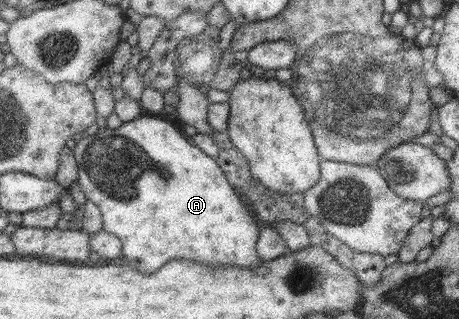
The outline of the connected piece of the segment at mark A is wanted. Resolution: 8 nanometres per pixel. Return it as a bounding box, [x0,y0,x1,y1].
[72,113,263,274]

